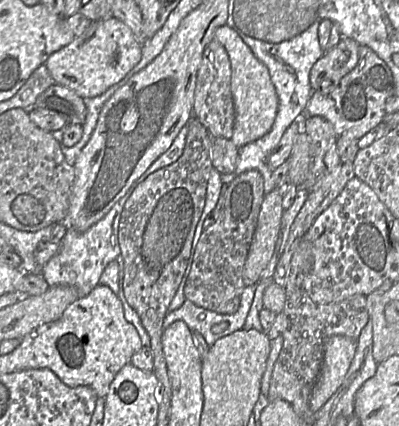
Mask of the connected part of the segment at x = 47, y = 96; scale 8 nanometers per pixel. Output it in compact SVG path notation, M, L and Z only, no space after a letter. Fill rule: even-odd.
M56 83L38 96L34 107L59 114L67 125L84 124L87 113L85 100L81 96Z

